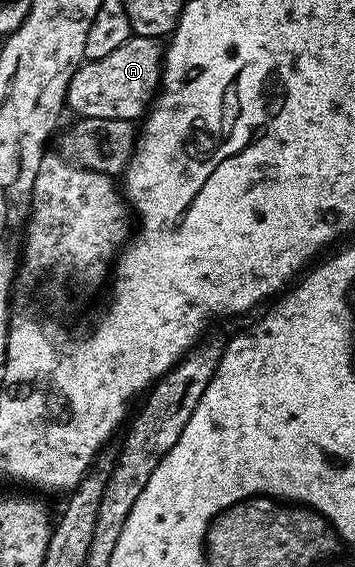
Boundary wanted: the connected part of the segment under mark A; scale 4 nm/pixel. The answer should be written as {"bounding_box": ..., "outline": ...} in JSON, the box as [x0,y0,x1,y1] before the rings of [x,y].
{"bounding_box":[66,34,165,121],"outline":[[[132,34],[113,53],[107,54],[100,59],[87,59],[80,63],[76,71],[71,72],[71,80],[67,86],[66,106],[76,112],[78,118],[123,118],[139,121],[146,116],[153,100],[161,86],[161,60],[165,50],[164,44],[158,39],[141,37]]]}

